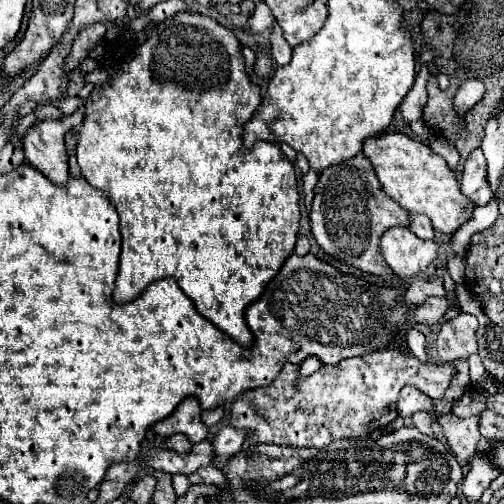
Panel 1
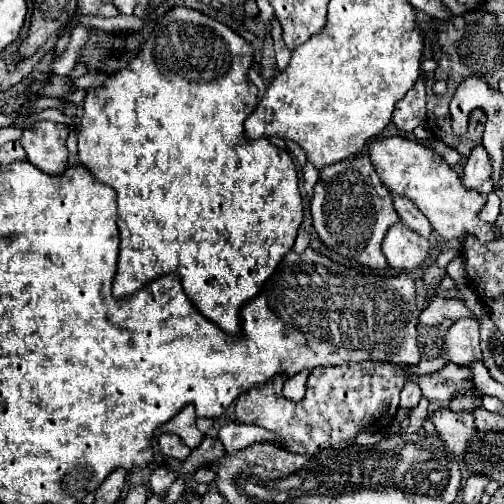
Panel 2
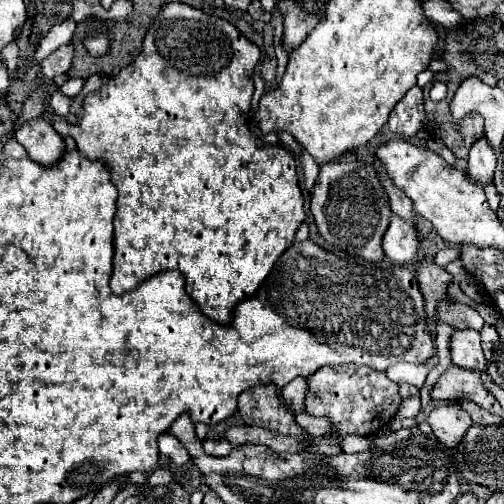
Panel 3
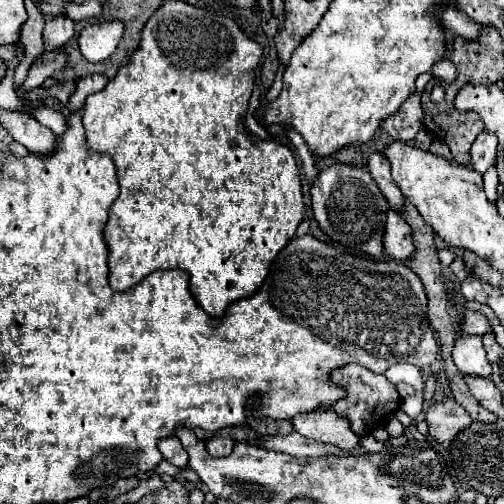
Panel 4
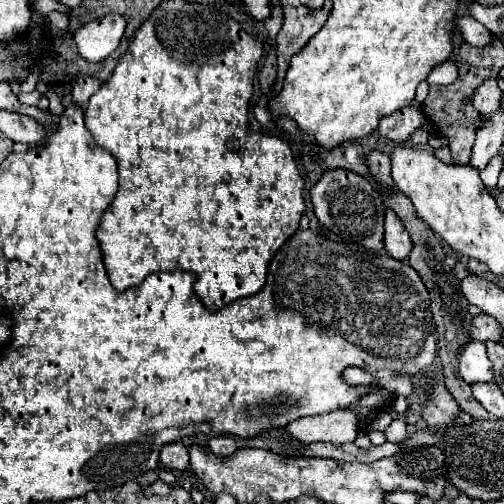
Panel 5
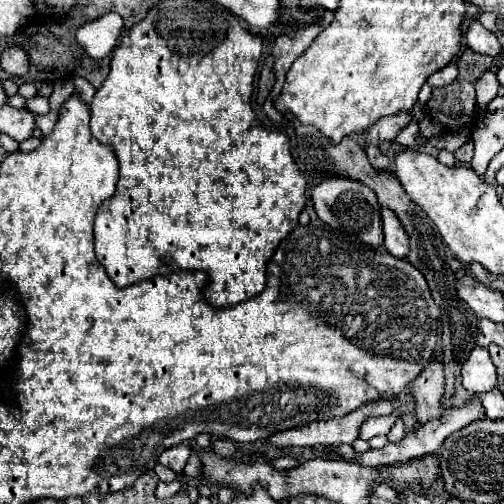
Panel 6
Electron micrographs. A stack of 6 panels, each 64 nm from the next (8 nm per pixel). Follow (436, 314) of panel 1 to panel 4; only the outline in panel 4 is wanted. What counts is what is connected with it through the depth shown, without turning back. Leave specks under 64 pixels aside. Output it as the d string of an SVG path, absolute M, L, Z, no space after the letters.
M466 310L466 320L464 320L464 328L462 328L464 334L474 334L474 336L484 336L484 334L490 334L494 332L488 318L480 312L470 312Z

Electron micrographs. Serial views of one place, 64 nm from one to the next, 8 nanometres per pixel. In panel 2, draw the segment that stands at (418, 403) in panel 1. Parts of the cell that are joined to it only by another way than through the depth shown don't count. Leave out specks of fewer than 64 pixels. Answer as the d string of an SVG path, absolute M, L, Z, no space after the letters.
M408 382L400 392L400 406L402 408L416 408L422 398L422 392L416 383Z

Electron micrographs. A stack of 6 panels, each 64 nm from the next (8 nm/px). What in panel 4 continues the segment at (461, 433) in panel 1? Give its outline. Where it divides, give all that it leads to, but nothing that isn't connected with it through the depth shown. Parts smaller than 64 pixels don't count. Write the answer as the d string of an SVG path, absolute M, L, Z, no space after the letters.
M446 394L442 402L432 404L428 408L426 422L428 422L428 432L432 438L436 438L438 442L450 442L454 440L456 432L460 432L472 422L472 418L452 396Z

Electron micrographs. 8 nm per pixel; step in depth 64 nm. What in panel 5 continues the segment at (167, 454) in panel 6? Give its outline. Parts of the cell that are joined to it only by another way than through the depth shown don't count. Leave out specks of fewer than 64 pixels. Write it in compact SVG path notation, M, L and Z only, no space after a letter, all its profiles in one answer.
M182 442L166 444L160 452L160 464L170 470L186 470L188 468L188 448Z

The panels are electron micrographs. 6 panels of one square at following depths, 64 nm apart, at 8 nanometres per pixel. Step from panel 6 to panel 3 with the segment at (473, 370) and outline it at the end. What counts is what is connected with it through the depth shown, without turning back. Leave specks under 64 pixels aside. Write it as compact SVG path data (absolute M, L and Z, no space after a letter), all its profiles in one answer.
M456 330L450 340L454 366L466 370L484 370L486 360L480 348L480 334L472 330Z

